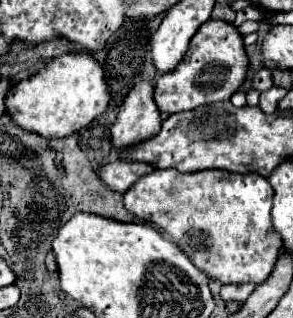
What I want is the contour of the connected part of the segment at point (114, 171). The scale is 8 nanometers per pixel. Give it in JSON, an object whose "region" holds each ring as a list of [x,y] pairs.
{"region":[[[116,160],[116,162],[104,164],[98,170],[98,180],[104,186],[108,186],[110,190],[126,192],[140,176],[144,176],[148,172],[152,172],[152,168],[148,164],[134,164],[134,162]]]}

